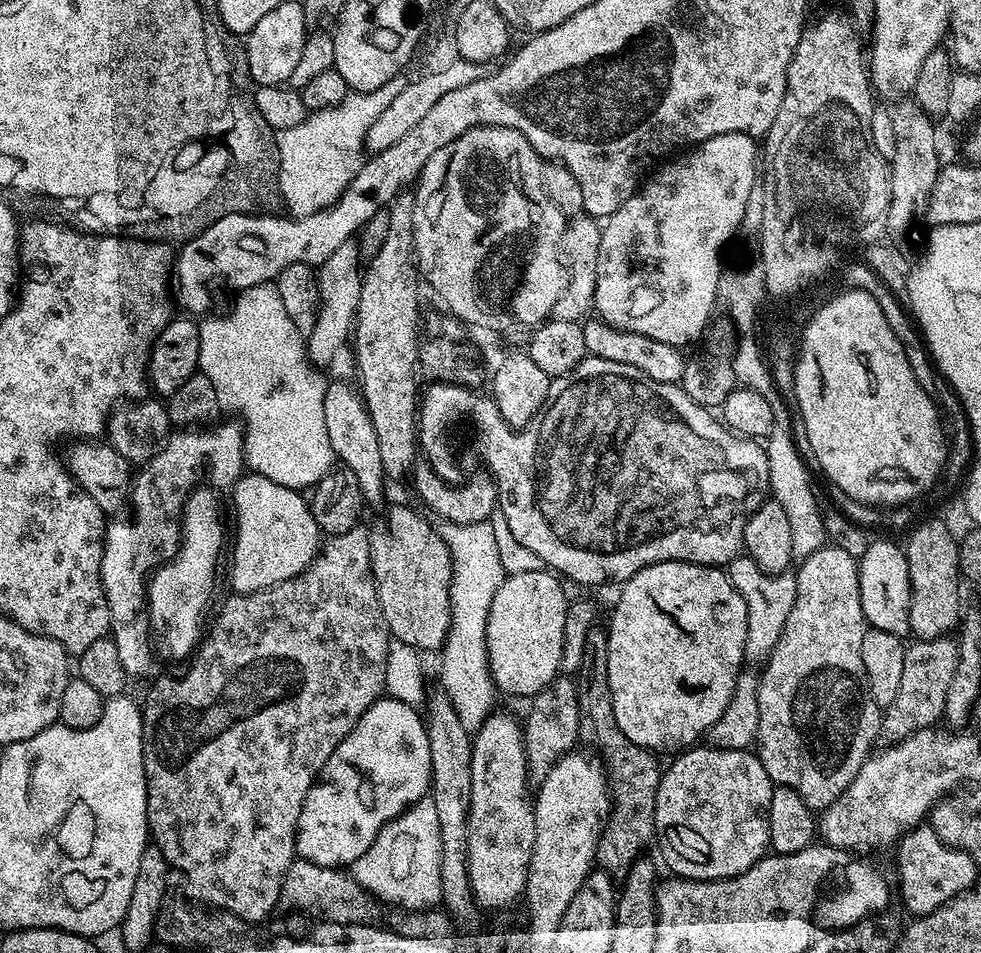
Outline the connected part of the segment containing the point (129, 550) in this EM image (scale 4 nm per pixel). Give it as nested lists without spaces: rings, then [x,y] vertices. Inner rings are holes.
[[[217,423],[203,430],[176,430],[163,441],[164,449],[157,451],[144,468],[135,473],[130,485],[130,508],[132,504],[132,520],[116,520],[107,525],[104,533],[104,553],[100,563],[100,581],[104,587],[104,597],[110,610],[112,630],[110,639],[118,648],[118,659],[122,661],[122,670],[129,678],[136,676],[155,677],[161,661],[154,651],[150,639],[148,598],[146,581],[150,573],[167,563],[181,545],[180,517],[184,500],[193,489],[200,485],[211,485],[219,490],[228,490],[240,479],[246,468],[244,459],[244,430],[239,423]]]

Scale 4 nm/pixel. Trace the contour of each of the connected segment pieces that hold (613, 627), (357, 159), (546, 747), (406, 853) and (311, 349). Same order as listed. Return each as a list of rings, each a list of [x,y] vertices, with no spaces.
[[[667,560],[646,566],[638,570],[629,580],[623,581],[620,597],[616,600],[616,609],[612,612],[612,621],[606,624],[608,634],[608,681],[610,694],[614,702],[614,718],[618,722],[618,730],[630,738],[638,746],[647,748],[657,754],[663,752],[679,753],[697,743],[722,718],[726,706],[730,706],[730,698],[736,689],[736,683],[745,667],[744,647],[746,646],[746,602],[742,602],[742,594],[734,590],[727,571],[707,564],[687,564],[685,560]]]
[[[401,74],[390,78],[386,86],[378,86],[378,90],[373,92],[349,91],[338,106],[308,112],[298,126],[276,132],[280,155],[279,192],[293,217],[309,216],[328,208],[347,190],[364,165],[365,157],[360,156],[360,148],[362,152],[370,126],[382,118],[382,110],[394,102],[394,97],[407,86],[408,81],[409,77]]]
[[[560,674],[551,680],[541,692],[531,697],[528,721],[523,721],[524,749],[528,759],[528,779],[533,785],[540,785],[550,774],[557,760],[573,751],[580,740],[580,707],[576,680],[571,675]]]
[[[431,798],[411,804],[402,814],[378,830],[378,838],[350,865],[350,874],[376,897],[377,901],[396,904],[400,910],[435,908],[442,900],[442,874],[440,873],[440,827],[438,809]]]
[[[355,239],[342,242],[324,264],[319,265],[320,309],[314,322],[314,330],[306,338],[306,351],[309,361],[317,369],[324,370],[336,356],[345,351],[344,343],[349,343],[354,332],[356,311],[360,301],[362,283],[362,257]]]

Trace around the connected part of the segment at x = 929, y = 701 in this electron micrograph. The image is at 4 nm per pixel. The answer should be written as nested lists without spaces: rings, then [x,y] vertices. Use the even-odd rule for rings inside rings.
[[[952,638],[939,640],[916,640],[904,650],[902,666],[902,686],[898,689],[898,698],[882,716],[882,736],[885,741],[904,740],[923,728],[933,727],[944,714],[946,690],[954,682],[954,670],[958,666],[959,643]]]

